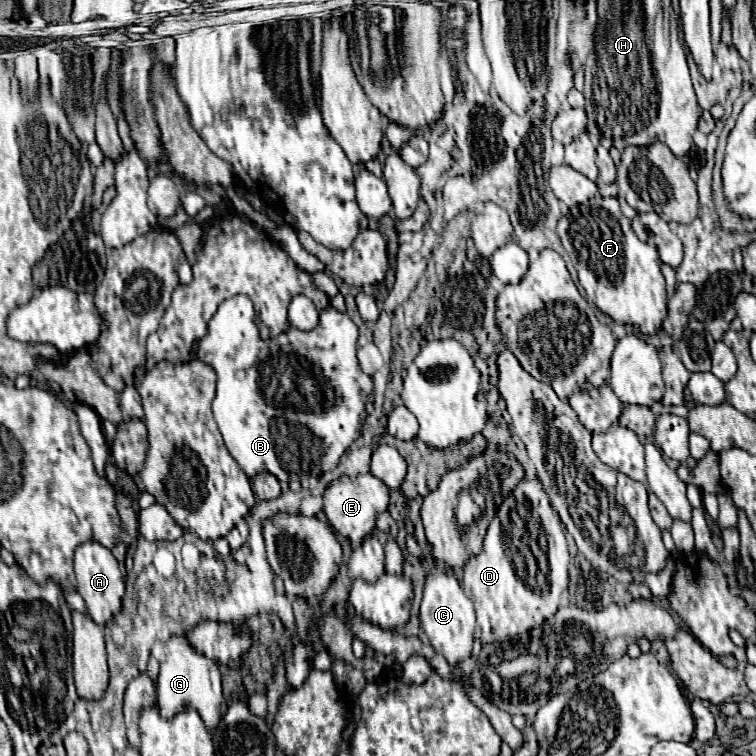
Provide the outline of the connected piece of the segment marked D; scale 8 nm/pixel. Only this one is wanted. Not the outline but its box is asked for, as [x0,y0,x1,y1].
[462,511,569,642]

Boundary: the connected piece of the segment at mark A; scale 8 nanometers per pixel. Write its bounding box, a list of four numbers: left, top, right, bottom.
[74,540,125,626]

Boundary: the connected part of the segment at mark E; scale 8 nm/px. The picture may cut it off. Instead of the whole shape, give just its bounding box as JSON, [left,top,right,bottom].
[324,474,388,542]

